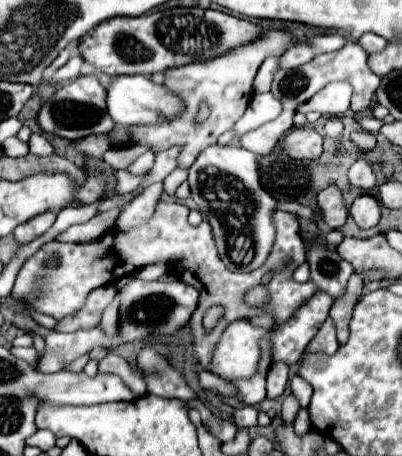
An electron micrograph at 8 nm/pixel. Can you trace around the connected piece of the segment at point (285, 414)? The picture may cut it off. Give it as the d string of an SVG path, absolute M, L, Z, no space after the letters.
M288 394L288 396L284 398L284 402L282 402L282 412L280 412L282 422L284 422L284 424L290 424L290 422L294 420L294 416L296 416L298 410L300 410L298 400L296 400L292 394Z

